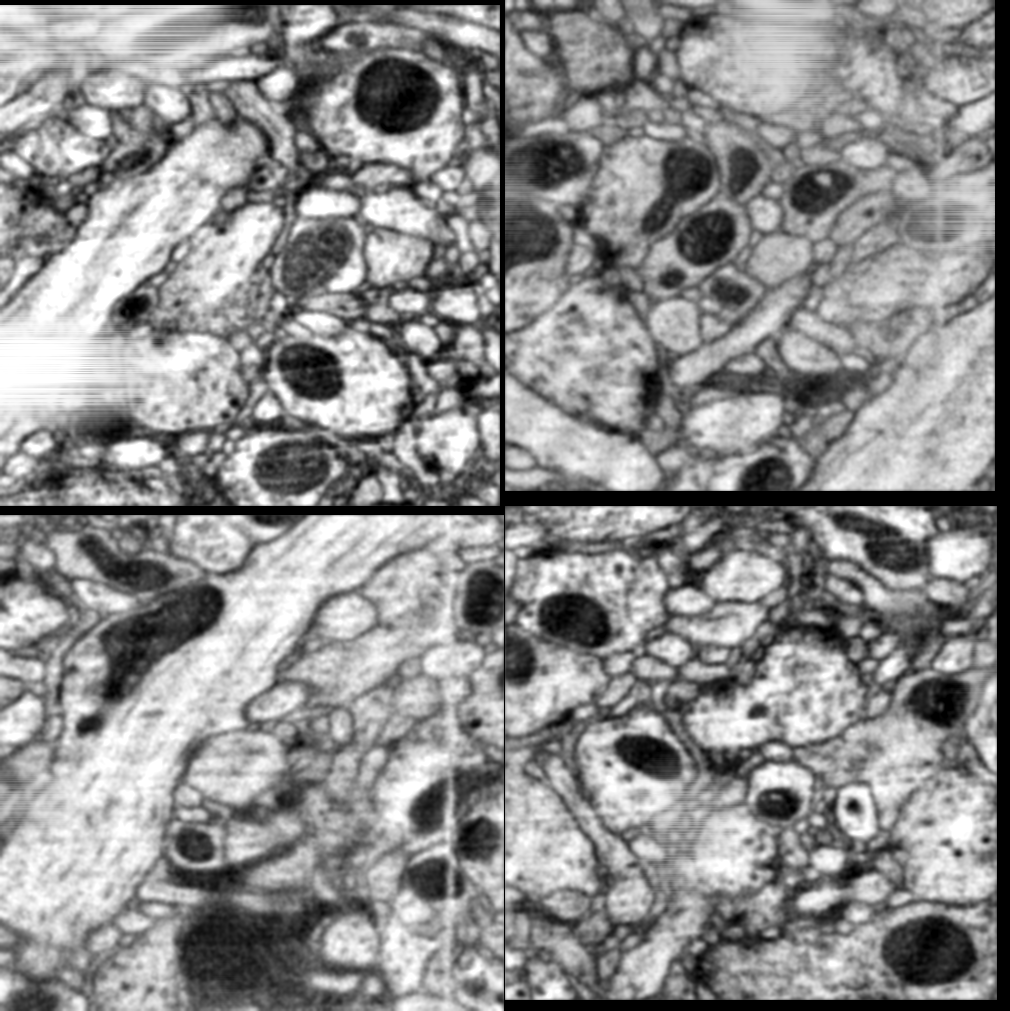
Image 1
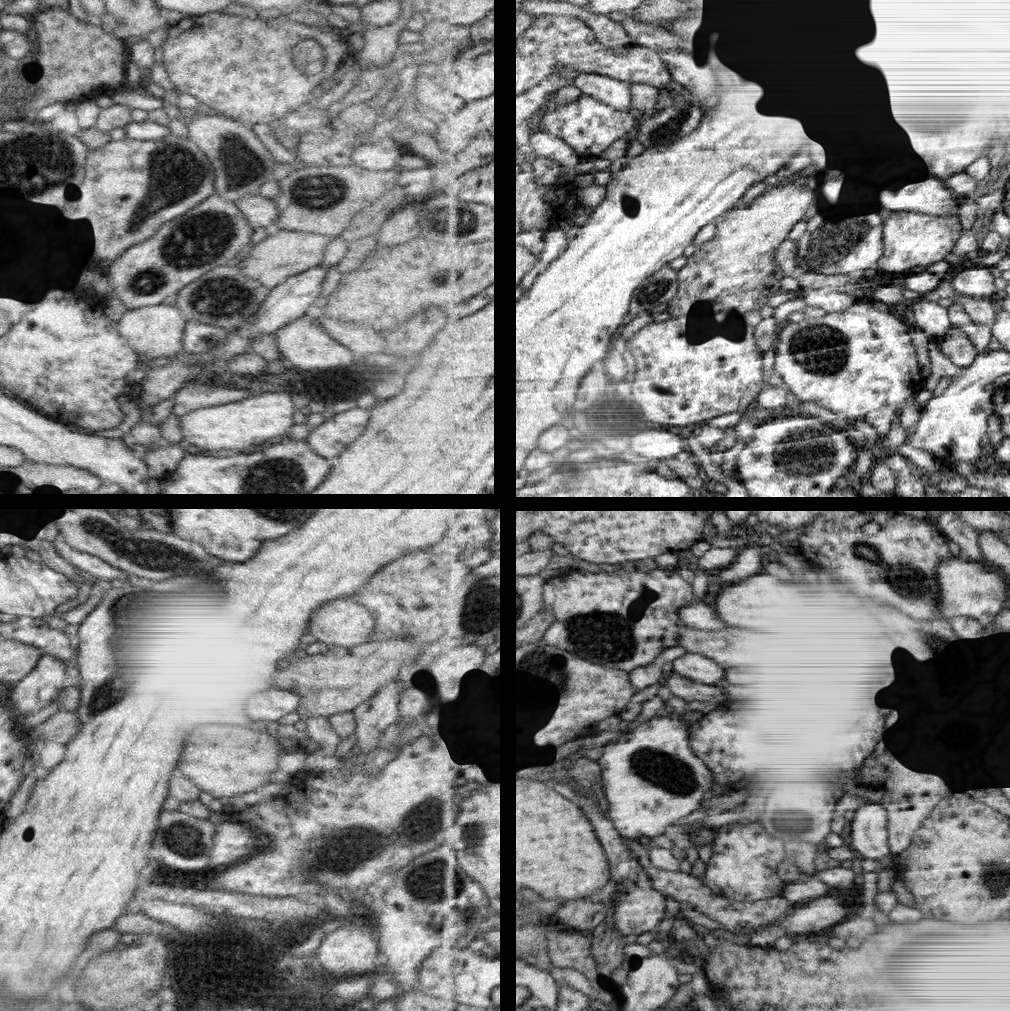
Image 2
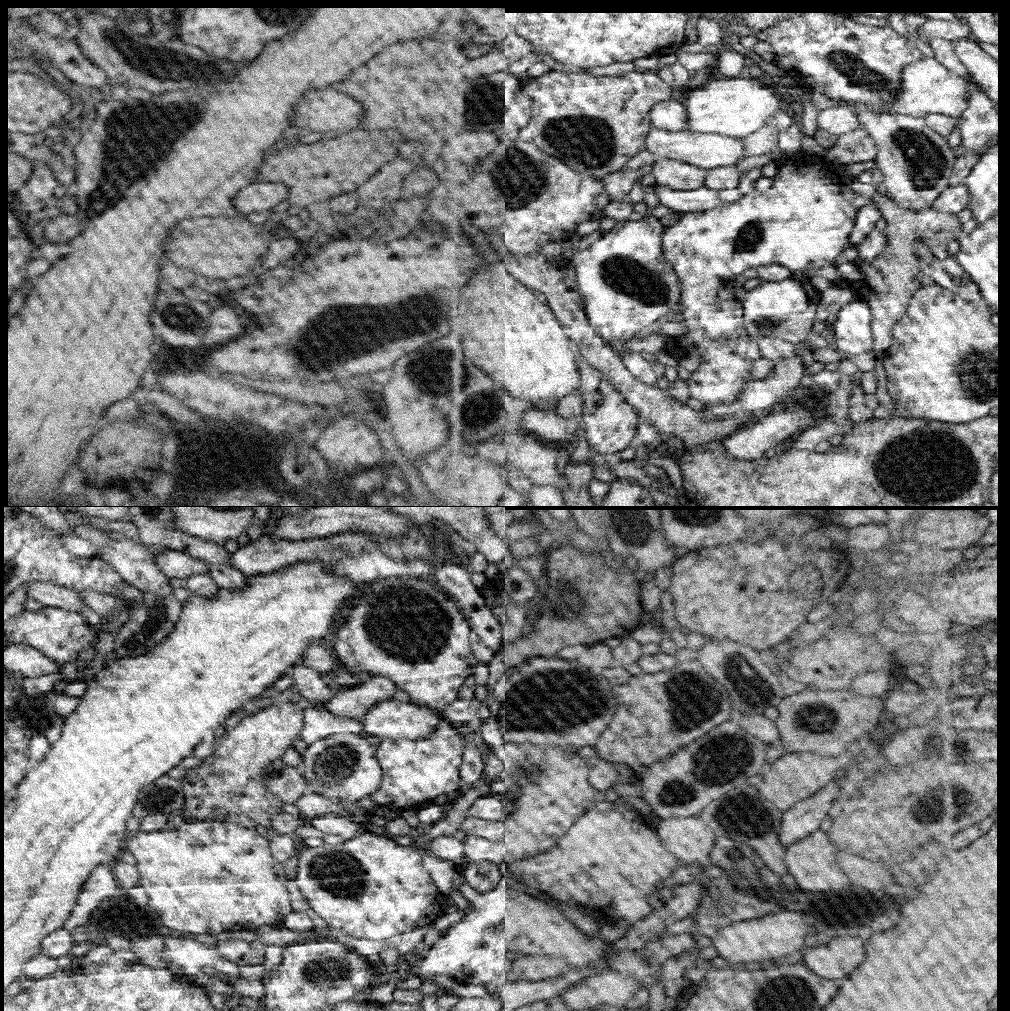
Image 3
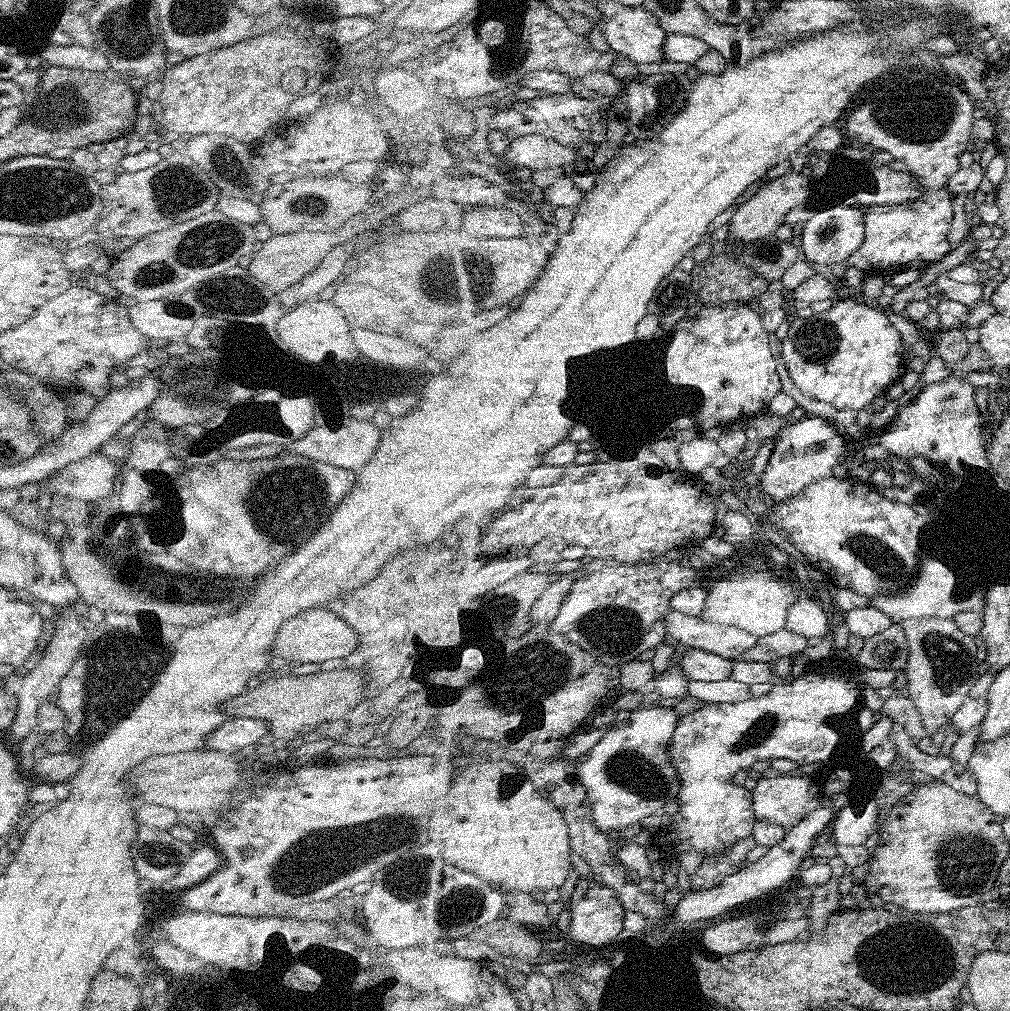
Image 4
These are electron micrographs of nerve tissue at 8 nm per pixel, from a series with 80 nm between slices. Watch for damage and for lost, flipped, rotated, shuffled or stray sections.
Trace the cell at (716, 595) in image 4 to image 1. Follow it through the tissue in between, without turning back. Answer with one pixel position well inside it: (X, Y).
(741, 577)

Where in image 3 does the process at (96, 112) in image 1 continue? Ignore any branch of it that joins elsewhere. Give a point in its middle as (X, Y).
(53, 595)

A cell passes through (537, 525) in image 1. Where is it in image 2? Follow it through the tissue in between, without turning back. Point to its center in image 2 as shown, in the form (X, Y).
(533, 563)

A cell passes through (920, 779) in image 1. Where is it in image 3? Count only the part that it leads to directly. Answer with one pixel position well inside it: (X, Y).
(892, 279)

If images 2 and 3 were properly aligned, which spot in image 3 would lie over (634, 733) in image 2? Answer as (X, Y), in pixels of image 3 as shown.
(609, 238)

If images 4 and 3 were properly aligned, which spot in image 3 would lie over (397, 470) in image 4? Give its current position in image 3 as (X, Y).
(878, 982)

